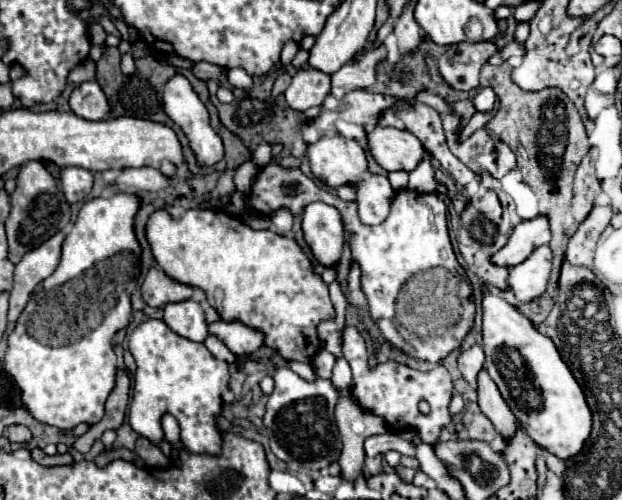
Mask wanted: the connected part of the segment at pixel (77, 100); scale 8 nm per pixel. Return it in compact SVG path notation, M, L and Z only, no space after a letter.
M85 81L77 89L73 89L69 97L69 107L75 115L89 121L103 121L111 115L107 97L103 95L103 89L97 81Z

